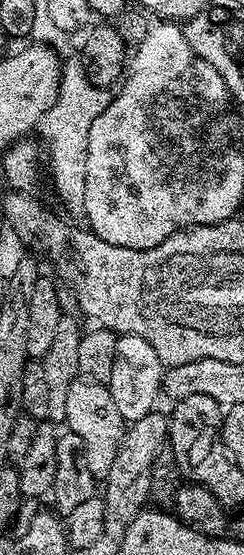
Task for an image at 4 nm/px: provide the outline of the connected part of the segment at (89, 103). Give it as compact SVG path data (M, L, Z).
M67 61L63 66L63 74L59 82L58 98L43 118L43 130L47 140L45 148L49 150L51 178L58 198L65 206L64 213L69 219L73 232L85 233L92 237L91 225L85 212L85 167L88 159L89 128L93 120L108 107L112 96L106 87L97 86L88 80L82 63Z

